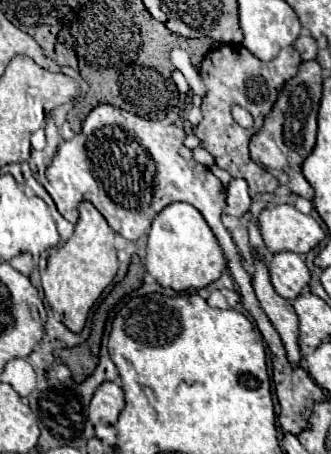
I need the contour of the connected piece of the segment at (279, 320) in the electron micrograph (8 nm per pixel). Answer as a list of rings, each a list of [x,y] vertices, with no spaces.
[[[256,260],[256,272],[252,276],[252,284],[254,284],[254,292],[258,296],[258,302],[260,302],[262,310],[266,312],[266,316],[270,318],[270,322],[274,324],[274,328],[278,330],[278,334],[284,342],[290,364],[294,368],[300,366],[302,352],[300,352],[300,346],[298,346],[298,336],[300,336],[298,316],[296,316],[292,304],[286,298],[276,294],[274,286],[270,284],[268,268],[262,260]]]

